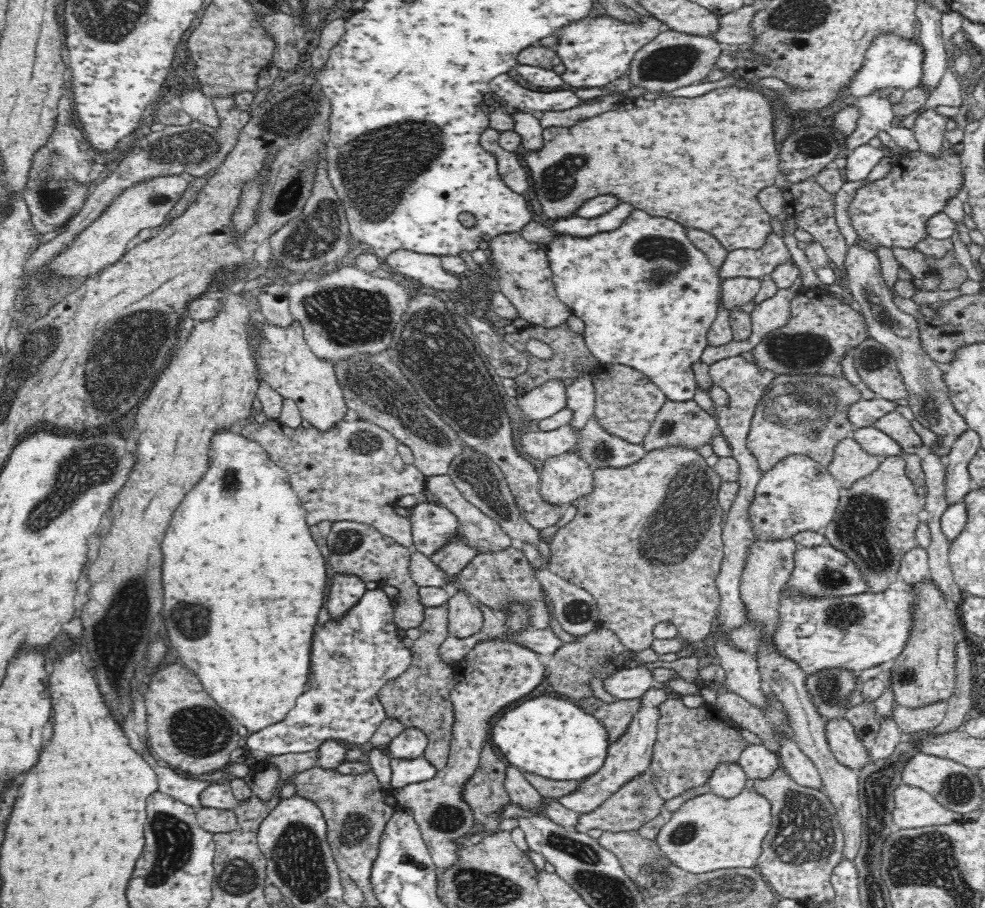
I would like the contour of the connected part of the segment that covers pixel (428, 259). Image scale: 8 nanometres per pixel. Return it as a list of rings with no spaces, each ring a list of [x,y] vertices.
[[[394,251],[388,255],[384,262],[390,266],[390,271],[397,276],[408,276],[408,281],[414,278],[415,281],[424,284],[424,286],[436,290],[448,291],[461,288],[462,280],[458,276],[444,270],[441,265],[441,258],[434,255],[420,254],[412,251]]]

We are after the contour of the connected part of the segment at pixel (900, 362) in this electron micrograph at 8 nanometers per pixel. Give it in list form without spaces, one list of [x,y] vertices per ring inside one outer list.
[[[858,243],[847,248],[845,273],[848,276],[853,300],[860,305],[860,312],[866,321],[868,336],[890,349],[897,360],[898,370],[903,376],[908,392],[909,407],[921,426],[932,430],[939,437],[959,437],[968,432],[969,427],[964,418],[956,412],[948,397],[948,387],[942,379],[942,371],[935,360],[926,354],[920,343],[916,318],[898,309],[894,303],[894,293],[888,289],[880,269],[880,260],[874,250]]]

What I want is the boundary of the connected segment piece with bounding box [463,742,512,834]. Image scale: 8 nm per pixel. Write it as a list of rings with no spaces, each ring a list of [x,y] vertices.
[[[488,742],[482,749],[476,774],[467,781],[463,788],[463,799],[474,811],[475,820],[480,822],[484,831],[497,833],[501,827],[501,812],[506,805],[512,804],[505,789],[508,768],[494,753]]]

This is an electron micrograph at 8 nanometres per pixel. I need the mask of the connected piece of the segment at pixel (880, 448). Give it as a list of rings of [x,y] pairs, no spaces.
[[[873,426],[854,429],[853,439],[872,456],[903,456],[900,445],[887,434]]]

